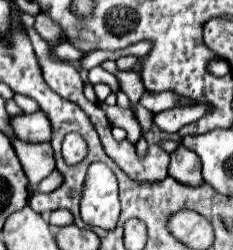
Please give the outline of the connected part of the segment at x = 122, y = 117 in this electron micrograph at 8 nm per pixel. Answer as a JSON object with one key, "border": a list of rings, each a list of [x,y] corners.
{"border":[[[102,102],[100,108],[106,112],[106,116],[108,116],[108,120],[110,120],[112,126],[124,128],[128,132],[128,140],[134,142],[134,144],[138,142],[138,138],[142,136],[142,128],[140,128],[140,124],[138,124],[138,120],[136,120],[136,116],[132,114],[130,108],[122,108],[118,104],[108,106],[106,102]]]}

